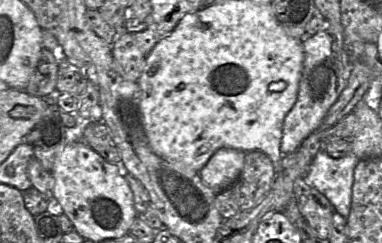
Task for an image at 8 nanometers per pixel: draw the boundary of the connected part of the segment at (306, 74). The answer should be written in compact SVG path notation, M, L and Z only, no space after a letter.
M325 19L315 35L304 38L303 52L297 100L284 118L280 145L282 155L296 151L310 134L319 129L325 115L347 86L352 72L349 56L344 50L342 24L334 24Z

